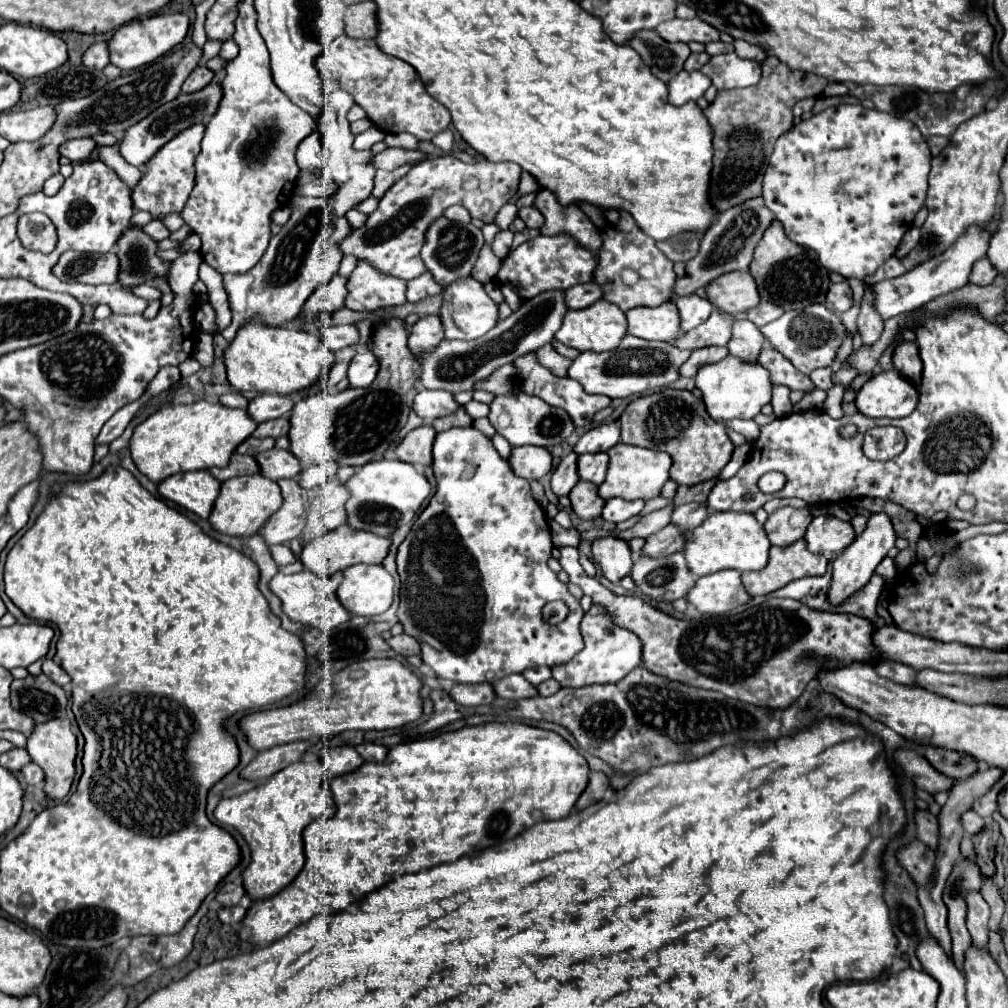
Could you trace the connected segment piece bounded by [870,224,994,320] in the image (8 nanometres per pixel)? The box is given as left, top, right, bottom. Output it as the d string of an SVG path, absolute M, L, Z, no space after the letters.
M988 224L988 228L970 228L956 240L956 244L948 246L940 256L932 256L932 260L918 264L916 268L908 270L904 276L870 284L870 290L874 294L872 306L882 316L882 320L888 320L892 316L898 316L900 312L910 312L920 308L928 304L928 300L934 300L936 296L944 296L956 288L962 288L964 284L968 284L968 276L974 262L986 256L992 234L994 234L992 224Z

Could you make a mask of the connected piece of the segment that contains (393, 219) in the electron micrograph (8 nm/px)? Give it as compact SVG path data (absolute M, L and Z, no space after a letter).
M438 156L418 162L404 178L396 180L392 188L386 190L378 208L368 214L364 228L352 228L346 240L338 244L344 256L352 254L358 260L368 260L376 270L410 280L426 272L426 266L420 258L420 248L424 244L424 234L428 226L454 204L462 204L470 210L472 218L480 218L486 224L494 222L498 210L518 192L522 168L514 162L494 164L480 160L478 164L464 164L454 156Z

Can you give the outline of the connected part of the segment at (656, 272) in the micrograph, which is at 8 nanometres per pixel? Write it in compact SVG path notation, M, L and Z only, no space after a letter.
M620 212L620 220L616 224L606 224L600 230L602 246L600 260L594 270L594 282L602 284L602 298L618 304L622 312L628 312L636 306L660 306L672 300L672 288L676 282L676 274L672 270L674 262L670 262L658 248L656 242L646 236L638 224L632 220L628 212Z

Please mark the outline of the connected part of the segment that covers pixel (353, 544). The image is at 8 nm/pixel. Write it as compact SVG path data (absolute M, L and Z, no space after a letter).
M342 524L340 528L308 542L304 546L304 550L300 552L300 562L304 564L304 568L312 570L314 574L318 576L332 576L352 564L360 564L360 562L366 562L366 564L380 564L386 554L388 554L388 548L390 548L390 540L388 538L382 538L382 536L376 536L374 532L364 532L364 530L354 530L350 528L348 524Z

